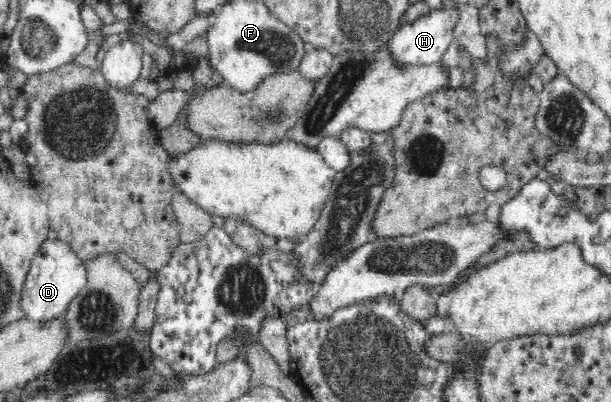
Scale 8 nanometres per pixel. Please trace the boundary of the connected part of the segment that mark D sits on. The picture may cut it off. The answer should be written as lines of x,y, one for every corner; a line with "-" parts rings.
46,239
32,259
30,270
22,290
22,307
26,317
38,321
47,321
54,317
62,317
68,305
87,285
87,270
85,261
76,251
62,239

